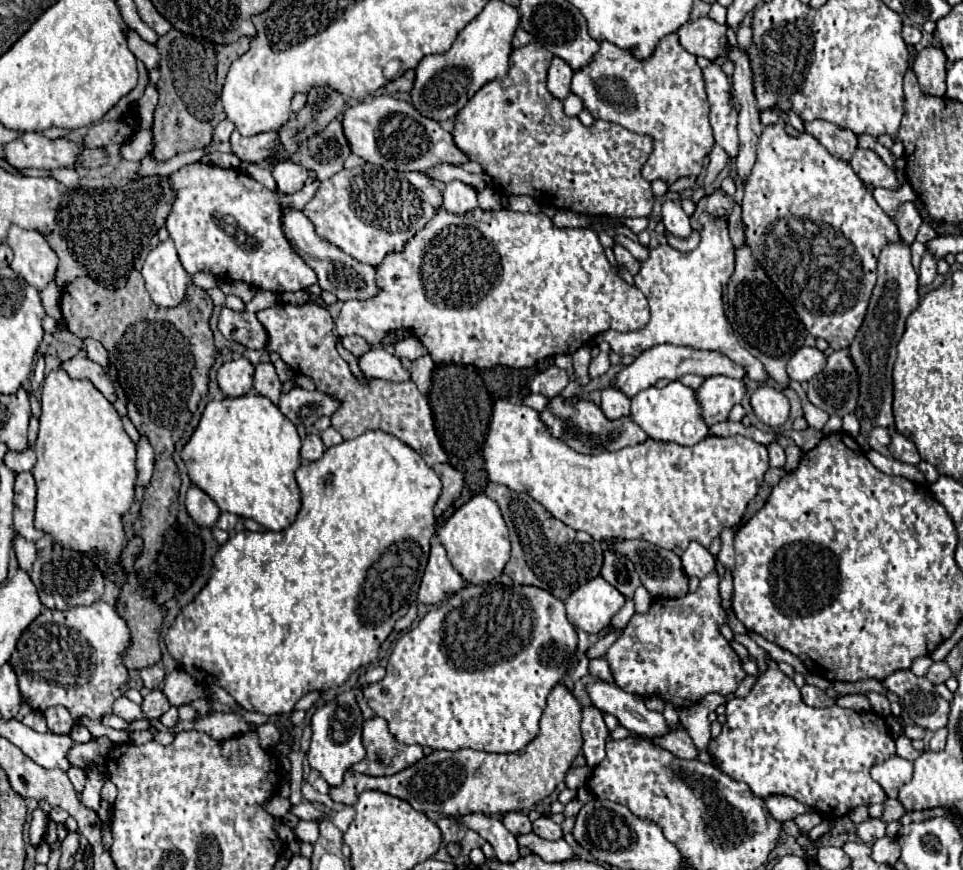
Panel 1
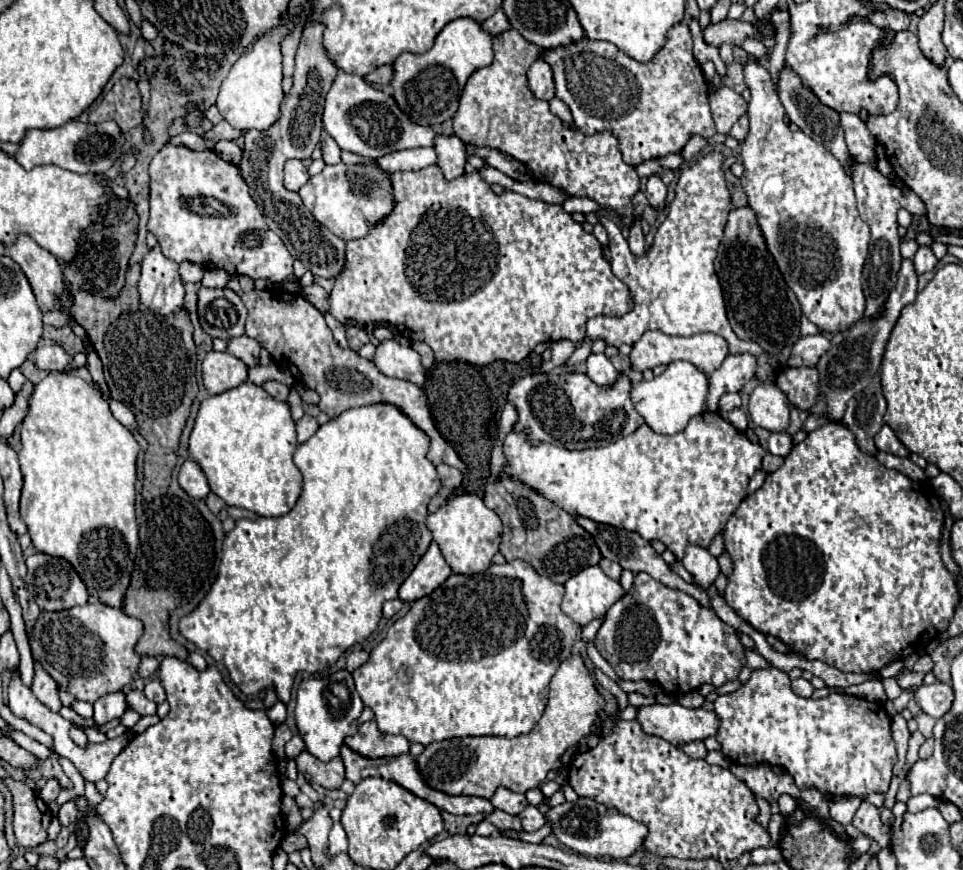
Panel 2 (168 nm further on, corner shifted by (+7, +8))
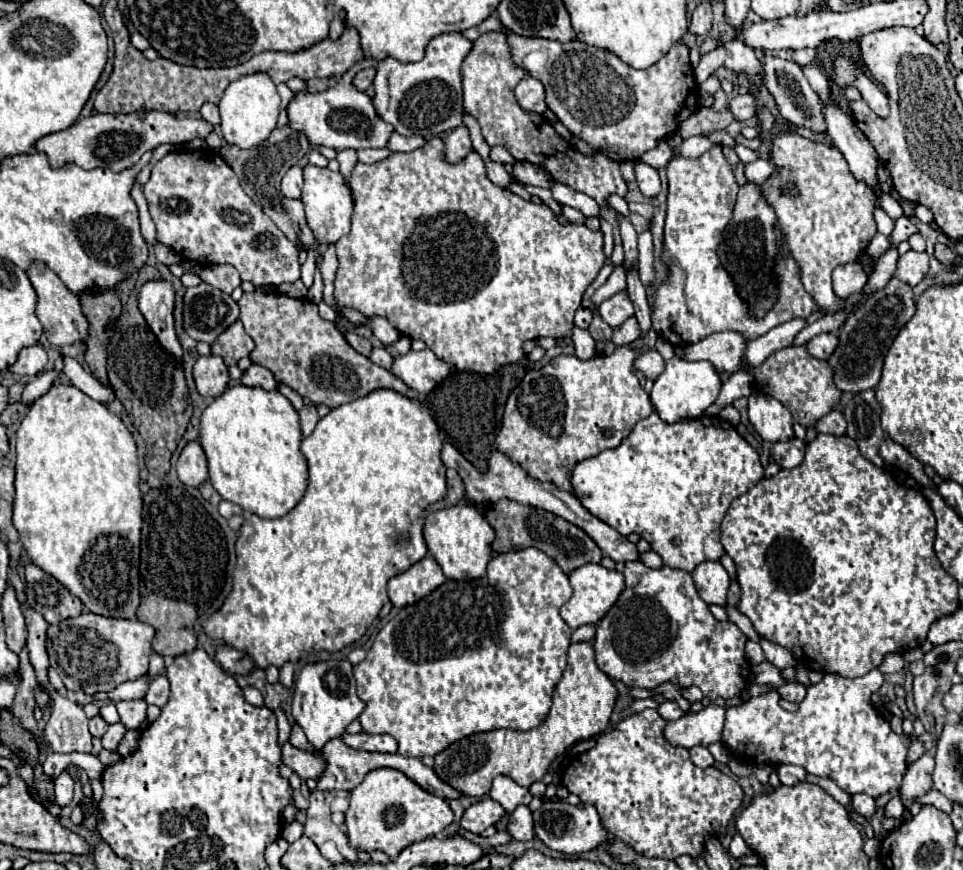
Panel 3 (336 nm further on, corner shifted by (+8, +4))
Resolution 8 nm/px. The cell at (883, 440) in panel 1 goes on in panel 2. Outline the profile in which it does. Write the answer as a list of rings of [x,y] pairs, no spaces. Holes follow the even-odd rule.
[[[883,426],[881,432],[875,436],[875,446],[881,452],[889,452],[889,454],[895,454],[895,456],[909,456],[909,450],[897,440],[895,432],[889,426]]]

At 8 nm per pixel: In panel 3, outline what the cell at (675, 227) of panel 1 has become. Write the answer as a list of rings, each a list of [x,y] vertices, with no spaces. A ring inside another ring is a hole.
[[[636,162],[636,182],[646,198],[654,198],[660,194],[660,176],[652,166]]]

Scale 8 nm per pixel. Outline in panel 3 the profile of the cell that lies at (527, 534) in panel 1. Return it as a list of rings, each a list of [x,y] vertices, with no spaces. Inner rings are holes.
[[[504,498],[504,500],[498,500],[496,504],[492,504],[492,508],[486,512],[486,520],[496,530],[496,538],[492,542],[494,552],[502,554],[508,550],[538,548],[556,562],[558,562],[558,552],[560,552],[560,568],[564,574],[570,574],[572,570],[576,570],[588,562],[598,564],[602,560],[600,548],[584,530],[580,530],[578,526],[574,526],[574,524],[566,522],[564,518],[554,516],[552,512],[546,512],[542,508],[524,506],[524,504],[518,504],[518,502]]]

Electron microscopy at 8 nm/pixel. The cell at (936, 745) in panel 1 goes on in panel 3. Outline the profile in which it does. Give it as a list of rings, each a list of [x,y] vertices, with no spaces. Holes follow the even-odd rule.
[[[924,754],[908,768],[900,786],[900,798],[906,808],[910,808],[914,798],[926,794],[932,788],[932,778],[930,778],[932,770],[934,770],[934,758],[930,754]]]

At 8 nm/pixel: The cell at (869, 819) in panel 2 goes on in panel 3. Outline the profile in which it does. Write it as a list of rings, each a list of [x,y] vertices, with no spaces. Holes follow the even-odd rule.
[[[854,794],[852,796],[852,808],[854,808],[856,814],[864,816],[870,822],[872,816],[876,814],[876,800],[866,796],[866,794]]]

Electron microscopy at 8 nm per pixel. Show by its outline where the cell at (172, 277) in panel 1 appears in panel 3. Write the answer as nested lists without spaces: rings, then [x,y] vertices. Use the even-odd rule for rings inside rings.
[[[148,280],[142,284],[138,294],[140,312],[144,314],[148,326],[158,336],[158,342],[178,360],[182,358],[182,346],[174,328],[174,306],[176,292],[170,280]]]

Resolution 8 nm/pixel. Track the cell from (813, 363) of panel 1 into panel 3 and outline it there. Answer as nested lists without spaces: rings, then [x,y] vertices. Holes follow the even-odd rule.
[[[818,334],[806,344],[806,350],[810,356],[814,356],[818,360],[828,360],[830,354],[834,352],[836,344],[838,344],[838,338],[834,334]]]

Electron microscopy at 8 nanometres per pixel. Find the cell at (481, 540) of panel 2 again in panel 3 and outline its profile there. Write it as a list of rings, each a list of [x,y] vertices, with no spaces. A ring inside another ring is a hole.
[[[456,504],[452,508],[436,510],[424,518],[424,540],[430,554],[442,566],[450,580],[474,580],[486,576],[486,564],[492,554],[494,528],[488,520],[470,504]]]

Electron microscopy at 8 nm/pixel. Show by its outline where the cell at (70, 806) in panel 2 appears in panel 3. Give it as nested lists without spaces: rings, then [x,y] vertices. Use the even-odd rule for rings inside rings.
[[[68,772],[60,774],[60,776],[54,780],[54,788],[56,788],[56,804],[58,804],[60,808],[70,806],[72,800],[74,800],[74,780],[70,778]]]

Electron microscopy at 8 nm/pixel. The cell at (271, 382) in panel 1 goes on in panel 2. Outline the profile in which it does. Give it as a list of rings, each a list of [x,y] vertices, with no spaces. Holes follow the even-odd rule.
[[[235,336],[227,340],[227,352],[233,354],[235,358],[243,360],[247,366],[257,366],[259,364],[259,342],[249,338],[249,336]]]

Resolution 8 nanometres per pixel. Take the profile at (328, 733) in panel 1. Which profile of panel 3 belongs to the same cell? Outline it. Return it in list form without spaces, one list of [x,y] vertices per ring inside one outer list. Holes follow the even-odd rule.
[[[328,660],[318,664],[308,664],[302,668],[296,686],[294,686],[294,700],[292,700],[292,716],[296,724],[304,730],[308,742],[320,750],[332,738],[340,738],[348,724],[356,720],[362,710],[364,702],[356,694],[356,682],[352,676],[352,664],[348,660]]]

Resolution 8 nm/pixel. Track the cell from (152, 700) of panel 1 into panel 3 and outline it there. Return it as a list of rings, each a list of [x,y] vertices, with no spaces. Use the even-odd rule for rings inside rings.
[[[156,676],[156,678],[150,682],[150,686],[148,686],[146,702],[162,708],[162,706],[168,702],[168,696],[170,696],[168,678],[166,678],[166,676]]]

